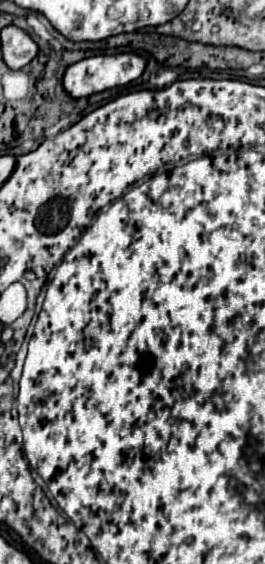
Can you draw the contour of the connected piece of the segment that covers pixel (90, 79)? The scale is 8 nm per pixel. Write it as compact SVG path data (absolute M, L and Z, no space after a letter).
M138 54L90 56L66 68L62 88L70 98L84 98L136 80L142 74L144 66L146 60Z

